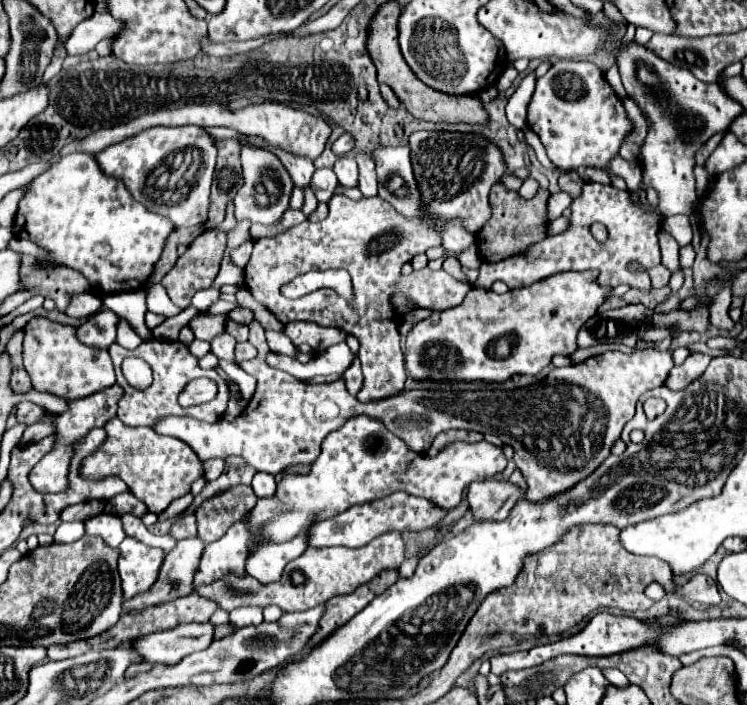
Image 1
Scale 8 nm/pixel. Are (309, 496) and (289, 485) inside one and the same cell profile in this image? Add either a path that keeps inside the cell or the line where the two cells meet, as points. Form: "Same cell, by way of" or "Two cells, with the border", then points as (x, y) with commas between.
Same cell, by way of (300, 489)

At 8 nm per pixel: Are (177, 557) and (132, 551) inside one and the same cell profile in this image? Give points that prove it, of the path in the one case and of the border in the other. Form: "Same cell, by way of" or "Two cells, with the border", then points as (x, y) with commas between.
Two cells, with the border (125, 599), (132, 599), (135, 595), (143, 594), (150, 590), (158, 579), (165, 553)

